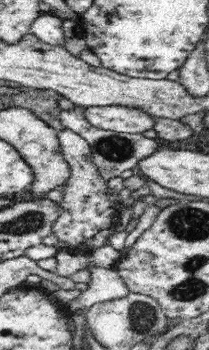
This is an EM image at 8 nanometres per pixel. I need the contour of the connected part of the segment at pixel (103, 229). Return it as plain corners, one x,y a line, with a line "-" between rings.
66,128
58,131
57,135
64,159
70,165
70,178
60,187
63,201
60,203
60,216
54,222
52,232
58,240
66,244
69,252
90,254
108,244
110,236
115,233
121,207
118,194
113,196
109,192
107,181
100,176
94,164
90,143
82,135

